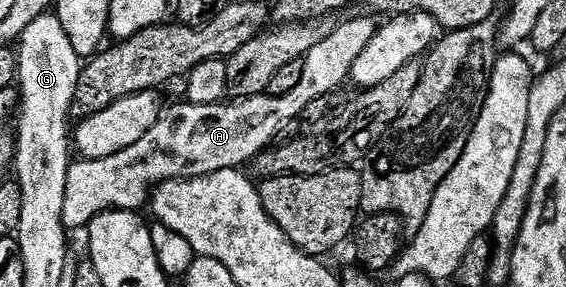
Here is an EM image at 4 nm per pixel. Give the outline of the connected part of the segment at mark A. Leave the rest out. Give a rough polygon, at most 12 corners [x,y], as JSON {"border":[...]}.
{"border":[[339,21],[284,96],[180,101],[136,144],[71,161],[62,225],[141,211],[173,178],[253,163],[348,82],[376,29]]}

